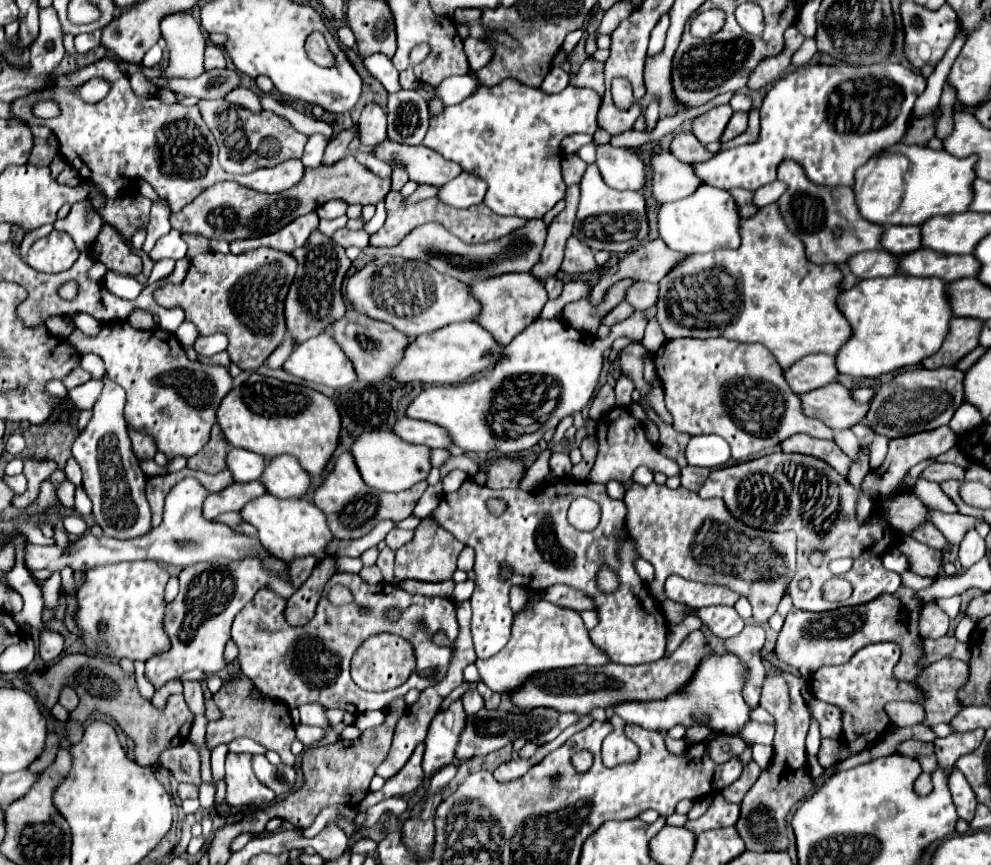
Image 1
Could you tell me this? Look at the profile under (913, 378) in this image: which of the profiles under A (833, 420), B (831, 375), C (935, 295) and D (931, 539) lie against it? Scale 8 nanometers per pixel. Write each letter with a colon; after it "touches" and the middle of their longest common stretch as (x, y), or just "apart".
A: touches (867, 412)
B: apart
C: touches (913, 366)
D: apart

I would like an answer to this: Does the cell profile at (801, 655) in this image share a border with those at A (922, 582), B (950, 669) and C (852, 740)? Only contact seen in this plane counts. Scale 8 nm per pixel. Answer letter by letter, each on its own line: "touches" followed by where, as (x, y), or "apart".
A: touches (909, 587)
B: touches (921, 673)
C: touches (867, 646)

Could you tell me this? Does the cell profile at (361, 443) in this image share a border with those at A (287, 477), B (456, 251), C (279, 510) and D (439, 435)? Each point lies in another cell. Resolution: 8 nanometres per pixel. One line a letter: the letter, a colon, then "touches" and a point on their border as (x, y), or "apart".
A: apart
B: apart
C: apart
D: touches (411, 442)

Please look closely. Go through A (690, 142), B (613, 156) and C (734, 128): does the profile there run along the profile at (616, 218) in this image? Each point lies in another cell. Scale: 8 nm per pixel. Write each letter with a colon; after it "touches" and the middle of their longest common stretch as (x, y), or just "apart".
A: apart
B: touches (611, 186)
C: apart

